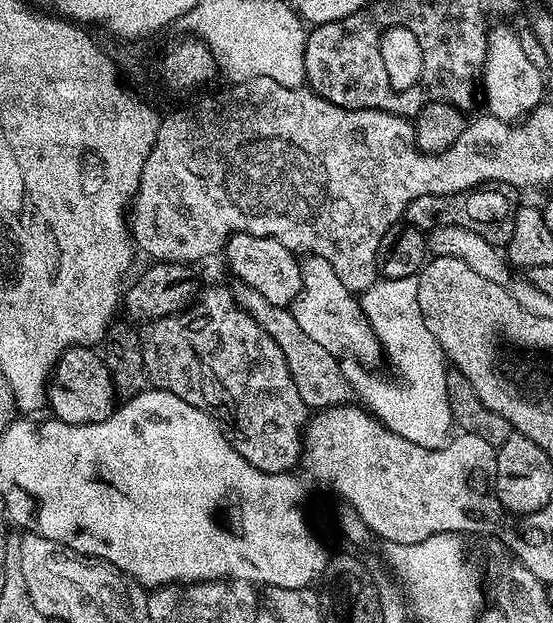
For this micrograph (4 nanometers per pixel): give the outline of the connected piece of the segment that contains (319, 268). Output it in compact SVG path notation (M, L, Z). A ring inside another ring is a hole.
M307 254L302 257L301 278L303 289L290 307L301 330L305 330L305 334L309 334L313 342L318 342L324 350L329 350L333 355L342 357L346 354L364 365L371 366L371 363L381 356L381 345L371 329L367 315L363 313L360 297L347 289L345 282L337 278L337 270L333 270L333 266L329 266L329 262L325 262L325 258L320 256Z

